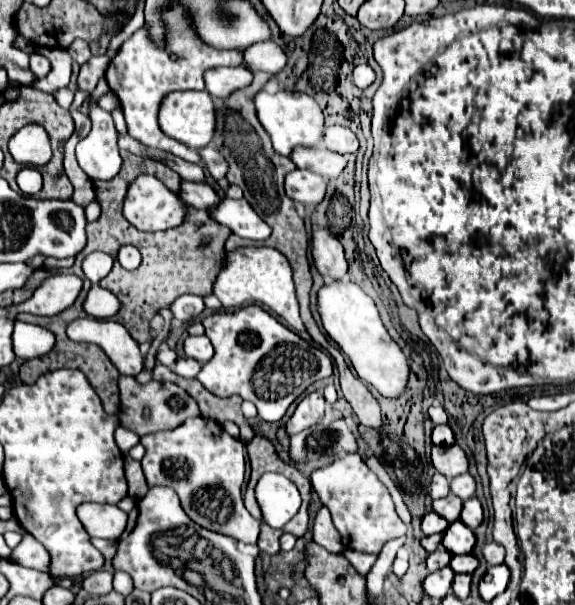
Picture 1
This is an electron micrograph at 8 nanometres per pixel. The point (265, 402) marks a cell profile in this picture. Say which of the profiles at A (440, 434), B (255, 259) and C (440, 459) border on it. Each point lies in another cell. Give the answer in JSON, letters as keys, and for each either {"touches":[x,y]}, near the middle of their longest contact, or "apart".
{"A":"apart","B":{"touches":[268,310]},"C":"apart"}

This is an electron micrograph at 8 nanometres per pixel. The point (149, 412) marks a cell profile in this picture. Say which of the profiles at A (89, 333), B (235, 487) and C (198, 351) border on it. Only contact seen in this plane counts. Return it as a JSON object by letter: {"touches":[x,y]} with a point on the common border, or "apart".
{"A":{"touches":[127,375]},"B":{"touches":[170,429]},"C":"apart"}

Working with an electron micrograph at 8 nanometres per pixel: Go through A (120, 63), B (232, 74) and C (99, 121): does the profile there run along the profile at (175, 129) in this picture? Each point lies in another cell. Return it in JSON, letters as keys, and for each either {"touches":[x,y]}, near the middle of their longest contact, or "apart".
{"A":{"touches":[159,124]},"B":{"touches":[211,96]},"C":"apart"}

